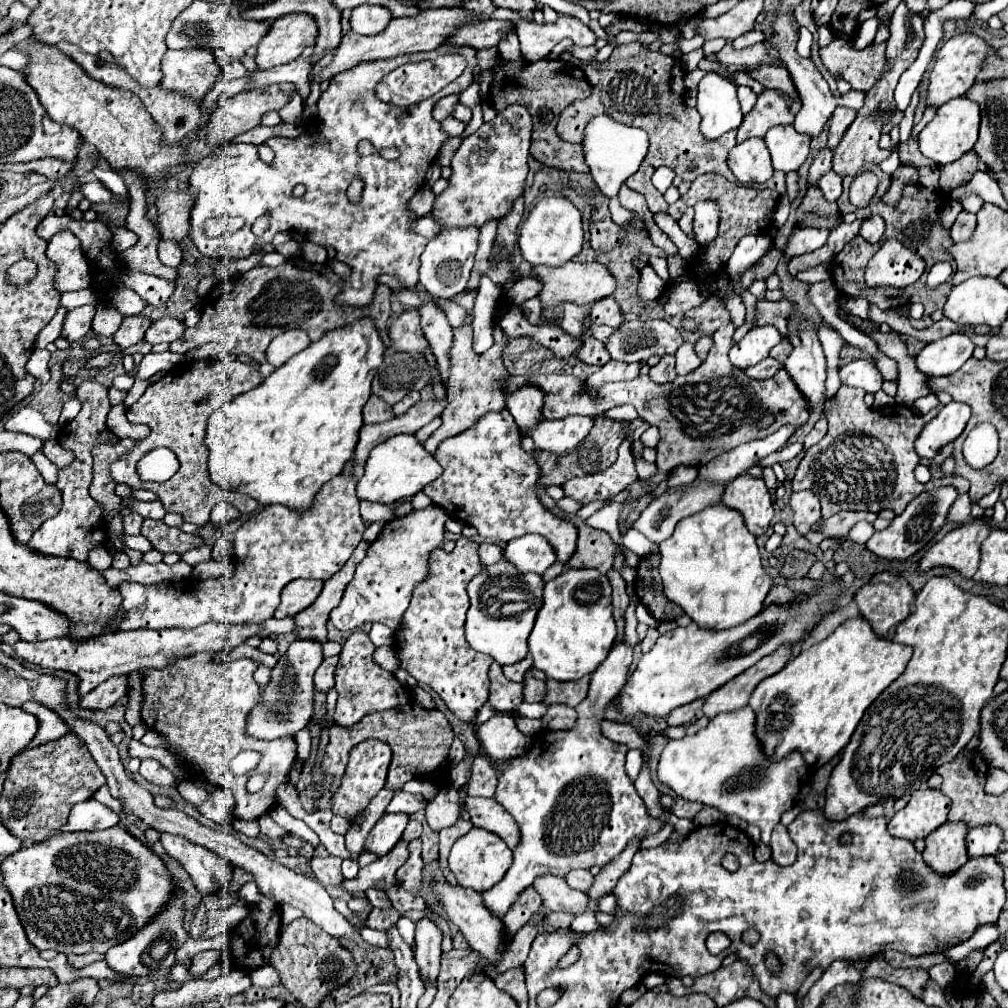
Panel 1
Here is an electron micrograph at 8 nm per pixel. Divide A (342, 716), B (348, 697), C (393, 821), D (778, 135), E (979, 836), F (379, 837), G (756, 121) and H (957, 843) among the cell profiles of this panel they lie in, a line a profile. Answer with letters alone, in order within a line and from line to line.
A B
C F
D
E
G
H

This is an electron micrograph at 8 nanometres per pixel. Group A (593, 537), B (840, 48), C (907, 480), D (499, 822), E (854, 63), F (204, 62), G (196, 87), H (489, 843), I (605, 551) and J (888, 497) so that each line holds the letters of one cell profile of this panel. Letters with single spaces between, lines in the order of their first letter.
A I
B E
C J
D
F G
H

